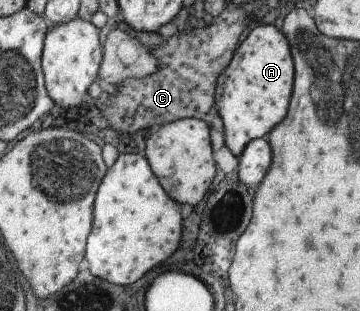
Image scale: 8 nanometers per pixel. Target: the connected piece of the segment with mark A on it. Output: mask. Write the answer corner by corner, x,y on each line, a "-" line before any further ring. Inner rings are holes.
269,20
251,29
215,81
214,103
223,125
224,146
234,157
254,138
264,137
284,115
293,84
293,59
284,34

